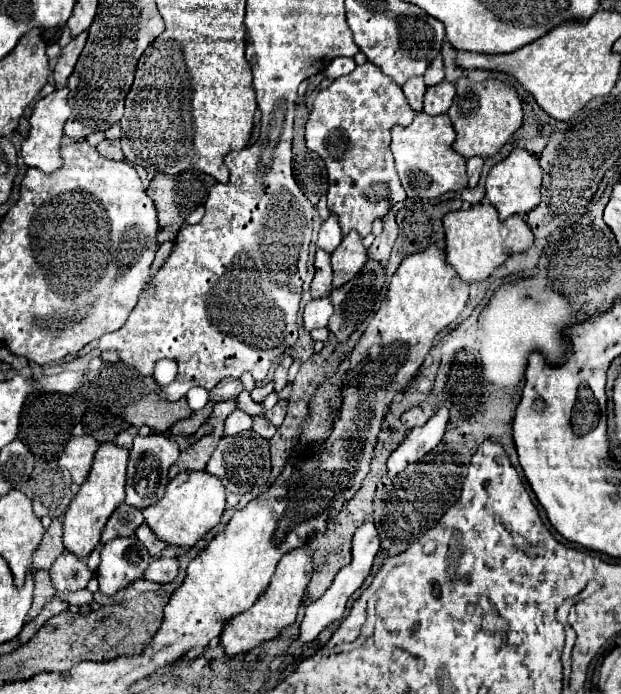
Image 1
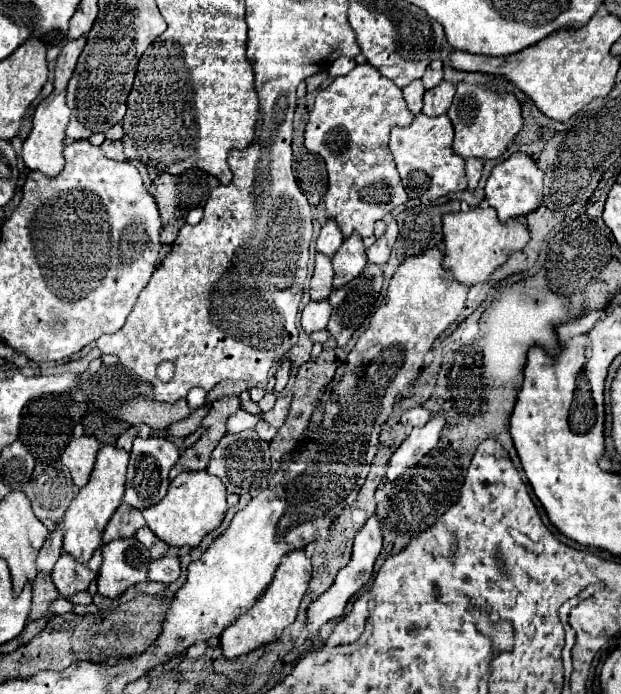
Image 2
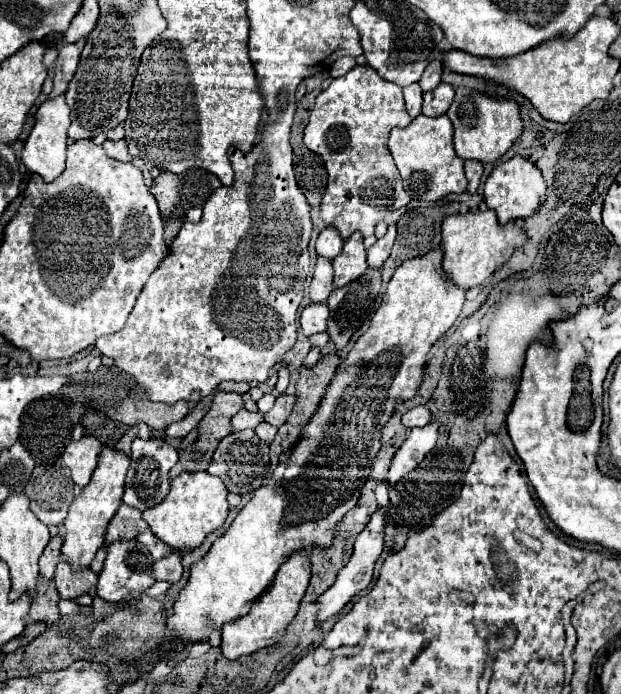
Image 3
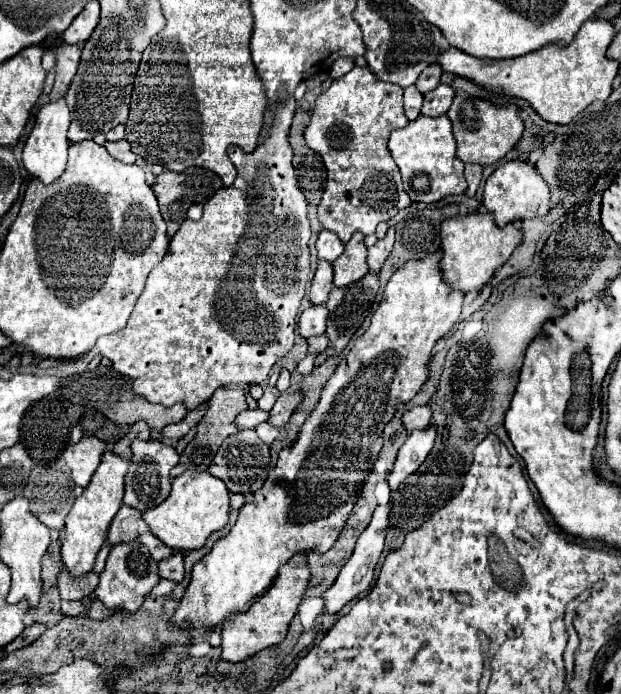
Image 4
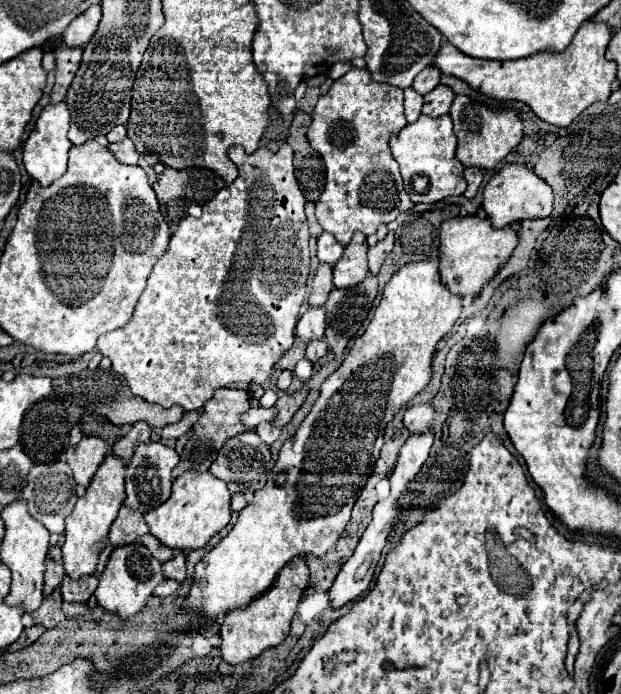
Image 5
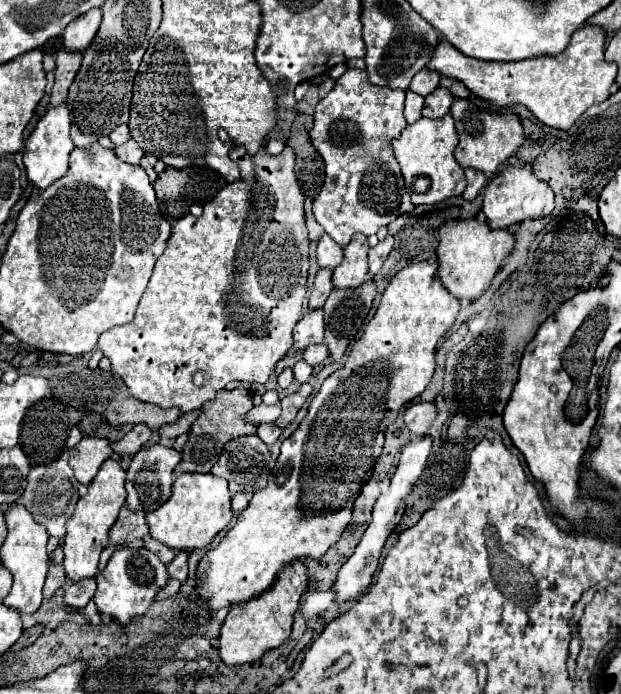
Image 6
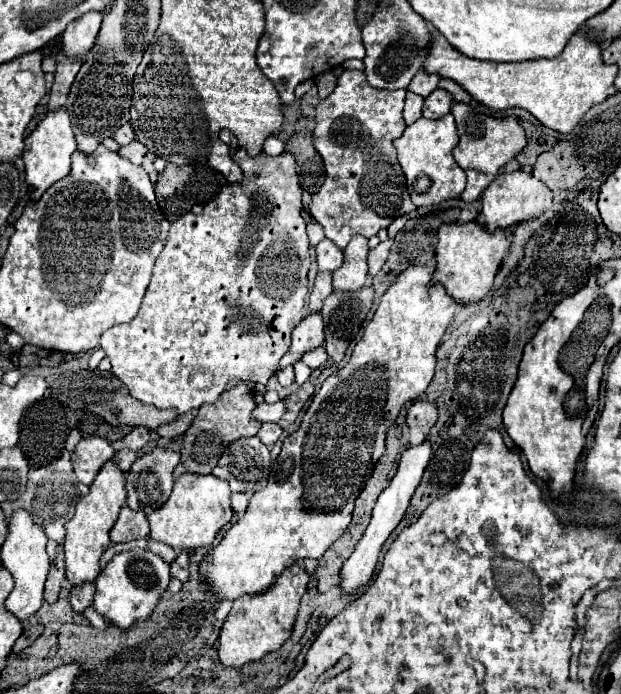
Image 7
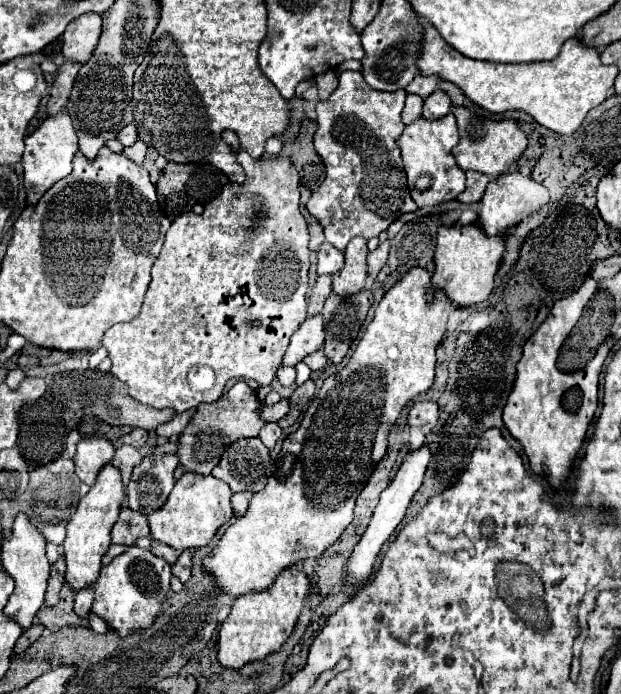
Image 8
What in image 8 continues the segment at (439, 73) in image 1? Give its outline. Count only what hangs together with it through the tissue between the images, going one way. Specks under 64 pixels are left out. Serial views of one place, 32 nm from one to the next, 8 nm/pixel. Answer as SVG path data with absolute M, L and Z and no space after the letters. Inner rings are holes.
M416 74L416 78L406 86L406 92L416 94L420 98L428 98L436 90L436 84L438 84L436 76L420 76L420 74Z

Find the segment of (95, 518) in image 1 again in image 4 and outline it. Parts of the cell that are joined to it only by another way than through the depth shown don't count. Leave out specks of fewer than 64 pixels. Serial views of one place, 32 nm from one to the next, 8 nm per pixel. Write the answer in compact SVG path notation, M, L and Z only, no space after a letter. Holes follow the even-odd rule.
M106 452L104 460L100 462L98 470L94 472L90 484L86 486L84 494L76 498L70 514L66 516L66 528L64 528L64 544L62 544L62 562L66 570L72 576L80 576L86 572L92 572L94 560L102 544L106 542L108 526L114 520L118 508L122 506L124 498L124 476L126 476L128 462L122 460L114 452Z

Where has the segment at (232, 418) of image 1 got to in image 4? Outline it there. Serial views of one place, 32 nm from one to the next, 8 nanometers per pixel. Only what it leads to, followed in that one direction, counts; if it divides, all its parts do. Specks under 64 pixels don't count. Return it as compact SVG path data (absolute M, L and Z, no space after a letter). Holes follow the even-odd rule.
M246 410L240 418L236 418L236 424L240 424L240 428L256 428L260 422L266 422L270 418L270 412L266 410Z

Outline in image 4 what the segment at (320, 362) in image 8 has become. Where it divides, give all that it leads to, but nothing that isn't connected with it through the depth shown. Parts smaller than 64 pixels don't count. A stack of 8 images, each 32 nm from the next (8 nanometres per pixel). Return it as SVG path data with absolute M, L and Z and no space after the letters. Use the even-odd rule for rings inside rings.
M318 336L308 340L308 354L322 354L328 348L328 338L326 336Z

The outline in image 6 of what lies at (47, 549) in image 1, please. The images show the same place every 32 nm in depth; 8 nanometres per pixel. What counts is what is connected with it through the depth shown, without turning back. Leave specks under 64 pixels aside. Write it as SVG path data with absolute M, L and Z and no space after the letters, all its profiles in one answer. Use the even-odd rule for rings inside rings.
M60 546L54 550L52 558L50 558L50 570L46 576L46 584L44 584L44 598L52 600L52 596L66 584L66 574L64 574L64 566L62 566L62 550Z

